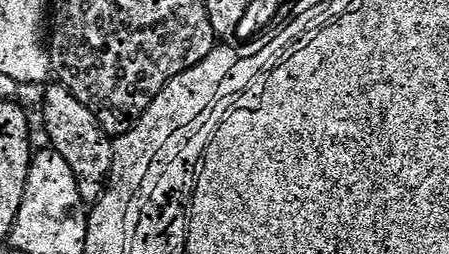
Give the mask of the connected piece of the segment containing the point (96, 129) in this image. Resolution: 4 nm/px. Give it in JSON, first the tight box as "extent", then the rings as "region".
{"extent":[45,83,113,207],"region":[[[53,83],[45,91],[45,133],[49,136],[48,144],[56,153],[63,155],[63,159],[67,159],[71,171],[75,171],[79,195],[86,206],[92,207],[105,194],[109,185],[109,176],[113,170],[113,141],[103,131],[93,112],[83,107],[83,103],[71,95],[67,86]]]}

